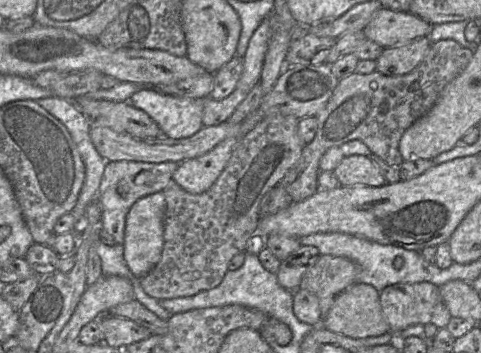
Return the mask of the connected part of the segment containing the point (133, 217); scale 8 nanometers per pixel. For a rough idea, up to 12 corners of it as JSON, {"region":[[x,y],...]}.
{"region":[[165,195],[139,199],[125,225],[124,259],[141,279],[164,245]]}

